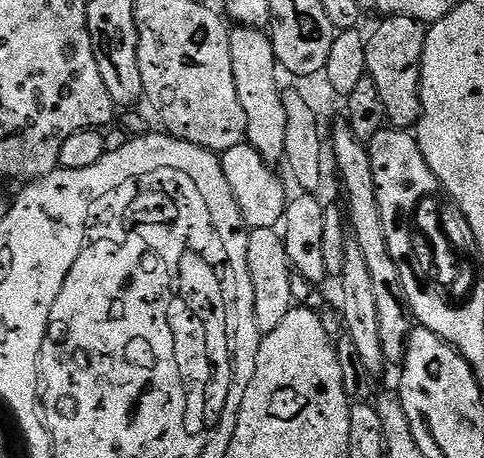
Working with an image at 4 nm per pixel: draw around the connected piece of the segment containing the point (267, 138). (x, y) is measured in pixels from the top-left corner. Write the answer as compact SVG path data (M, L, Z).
M233 25L228 31L230 68L234 68L234 89L246 112L246 141L269 164L284 162L286 152L286 112L282 108L282 86L276 83L278 63L271 37L255 26Z

